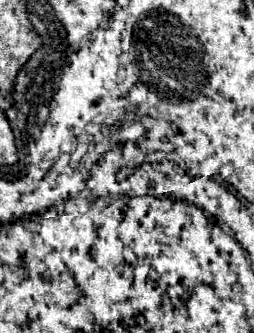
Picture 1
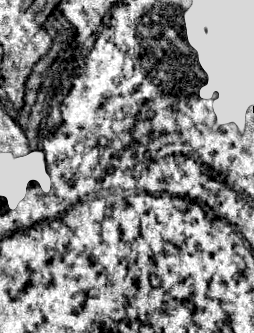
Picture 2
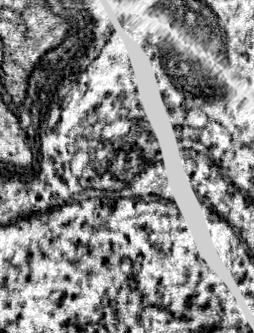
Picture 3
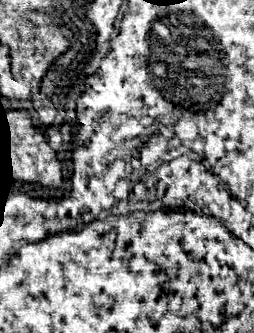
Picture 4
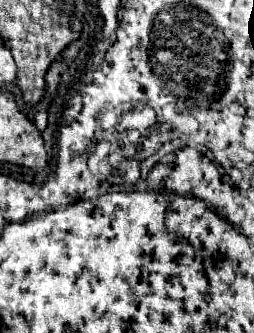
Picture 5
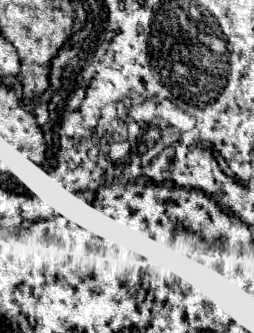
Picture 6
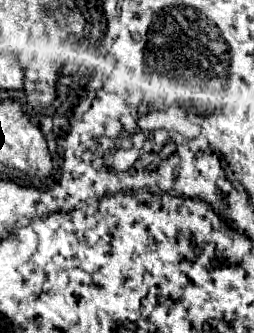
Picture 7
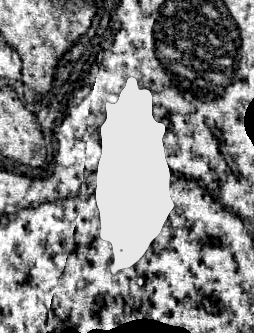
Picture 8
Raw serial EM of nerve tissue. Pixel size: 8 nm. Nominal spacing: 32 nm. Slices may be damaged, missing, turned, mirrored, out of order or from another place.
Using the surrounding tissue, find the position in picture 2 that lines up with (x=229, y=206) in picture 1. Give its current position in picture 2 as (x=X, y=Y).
(x=228, y=198)

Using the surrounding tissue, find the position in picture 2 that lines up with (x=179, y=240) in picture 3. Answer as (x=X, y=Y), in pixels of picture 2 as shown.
(x=192, y=233)

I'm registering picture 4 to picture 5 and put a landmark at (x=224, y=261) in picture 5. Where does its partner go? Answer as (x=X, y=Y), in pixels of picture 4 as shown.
(x=241, y=281)

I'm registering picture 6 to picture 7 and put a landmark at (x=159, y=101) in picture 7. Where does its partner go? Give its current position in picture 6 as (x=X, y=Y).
(x=152, y=96)

